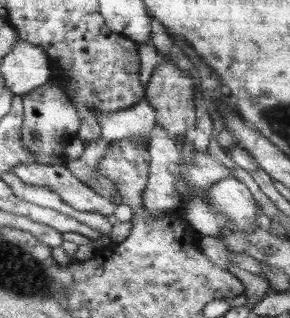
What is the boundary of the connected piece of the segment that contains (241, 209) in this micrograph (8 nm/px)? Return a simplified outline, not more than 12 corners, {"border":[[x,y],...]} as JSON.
{"border":[[233,176],[204,195],[240,231],[256,223],[258,204]]}

